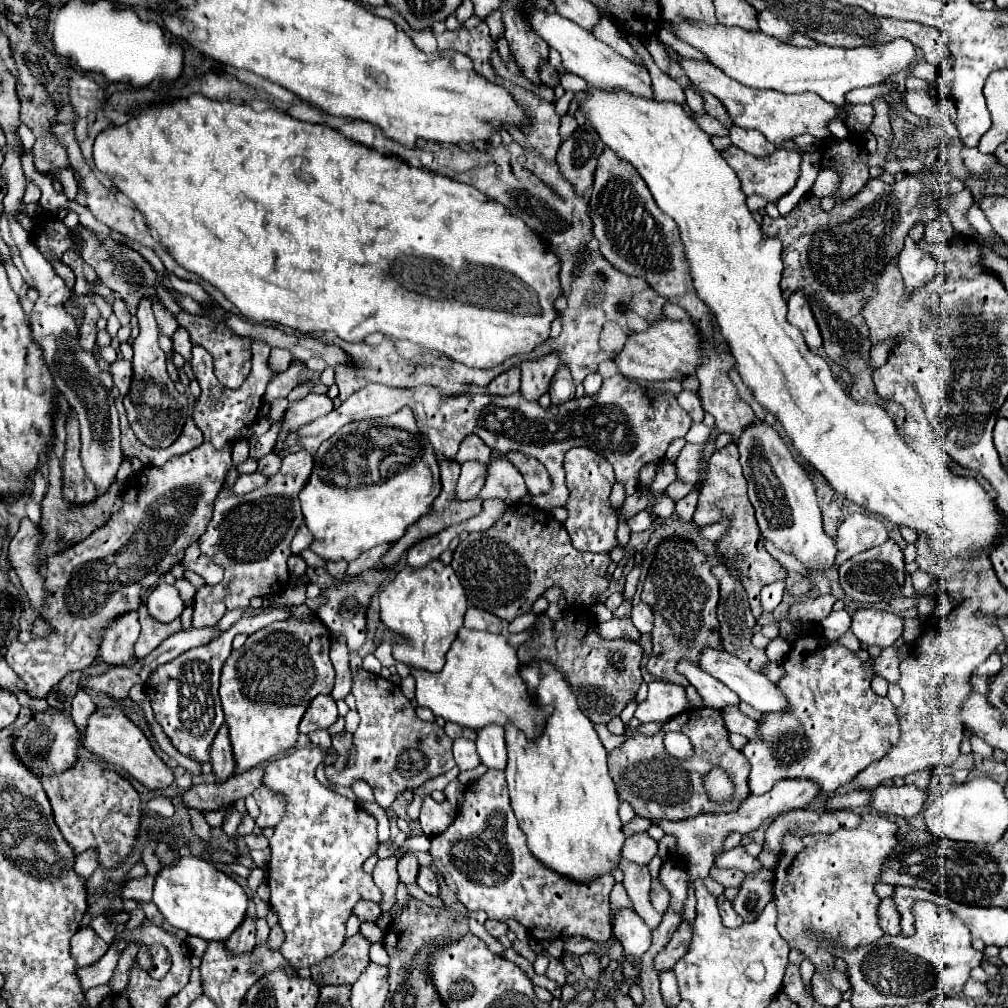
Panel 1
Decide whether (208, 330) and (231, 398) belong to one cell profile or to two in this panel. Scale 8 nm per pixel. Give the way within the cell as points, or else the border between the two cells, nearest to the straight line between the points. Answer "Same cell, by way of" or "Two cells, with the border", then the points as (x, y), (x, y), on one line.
Two cells, with the border (194, 346), (201, 346), (209, 351), (212, 355), (215, 375), (224, 386), (238, 389), (251, 372), (252, 340)

